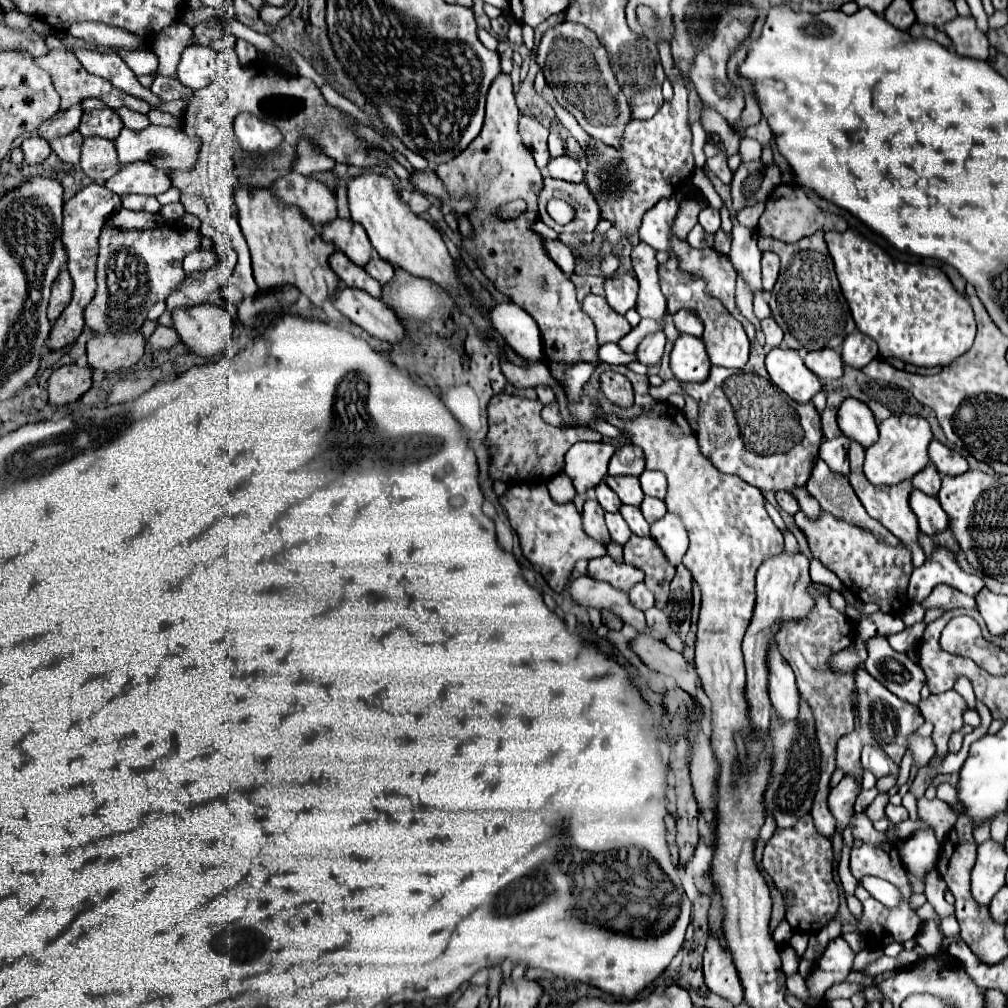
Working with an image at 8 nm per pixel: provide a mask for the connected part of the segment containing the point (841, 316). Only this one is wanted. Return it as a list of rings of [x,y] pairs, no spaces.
[[[819,230],[813,236],[805,236],[795,244],[759,236],[759,250],[771,250],[781,258],[781,270],[779,270],[781,278],[777,278],[773,288],[775,302],[769,304],[775,322],[785,332],[783,346],[807,352],[821,348],[839,350],[845,336],[855,330],[855,322],[851,318],[843,294],[835,292],[839,288],[839,282],[835,276],[835,266],[829,256],[827,244],[823,240],[823,232]]]

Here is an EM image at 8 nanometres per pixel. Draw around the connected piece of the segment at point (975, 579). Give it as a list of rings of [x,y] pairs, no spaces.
[[[935,544],[933,554],[923,562],[923,566],[913,570],[909,598],[913,602],[923,602],[937,584],[949,584],[971,596],[983,588],[983,580],[975,574],[967,574],[955,560],[955,554],[941,544]]]

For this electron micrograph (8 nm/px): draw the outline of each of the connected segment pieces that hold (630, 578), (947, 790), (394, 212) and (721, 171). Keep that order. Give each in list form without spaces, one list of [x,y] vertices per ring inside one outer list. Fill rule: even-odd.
[[[609,554],[593,558],[589,562],[589,576],[595,580],[609,582],[611,586],[629,592],[637,582],[643,582],[645,574],[637,570],[635,566],[629,566],[627,562],[617,562]]]
[[[941,782],[937,786],[937,798],[947,802],[947,804],[957,804],[957,792],[949,782]]]
[[[363,172],[361,176],[351,178],[347,182],[347,198],[349,198],[351,218],[367,230],[371,246],[379,252],[379,256],[383,260],[407,270],[413,276],[429,278],[429,280],[441,284],[455,296],[455,300],[459,302],[463,312],[473,318],[473,322],[479,326],[481,332],[491,330],[491,324],[475,308],[469,306],[467,290],[461,286],[461,282],[455,274],[453,258],[449,256],[439,230],[433,224],[429,224],[425,218],[421,218],[409,210],[409,206],[401,200],[401,194],[395,188],[393,180],[389,180],[387,176],[375,174],[375,172]]]
[[[717,144],[719,152],[717,156],[713,156],[711,160],[707,160],[707,168],[723,182],[723,184],[731,184],[731,170],[727,166],[727,156],[725,156],[725,146]]]

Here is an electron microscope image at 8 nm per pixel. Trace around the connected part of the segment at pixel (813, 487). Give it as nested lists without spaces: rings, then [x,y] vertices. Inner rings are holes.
[[[817,458],[817,462],[813,464],[813,474],[809,476],[807,490],[813,498],[817,498],[821,508],[831,512],[833,516],[845,518],[861,528],[867,528],[893,546],[899,544],[899,538],[895,538],[887,528],[883,528],[875,518],[867,514],[857,494],[853,494],[849,480],[837,472],[831,472],[821,458]]]

